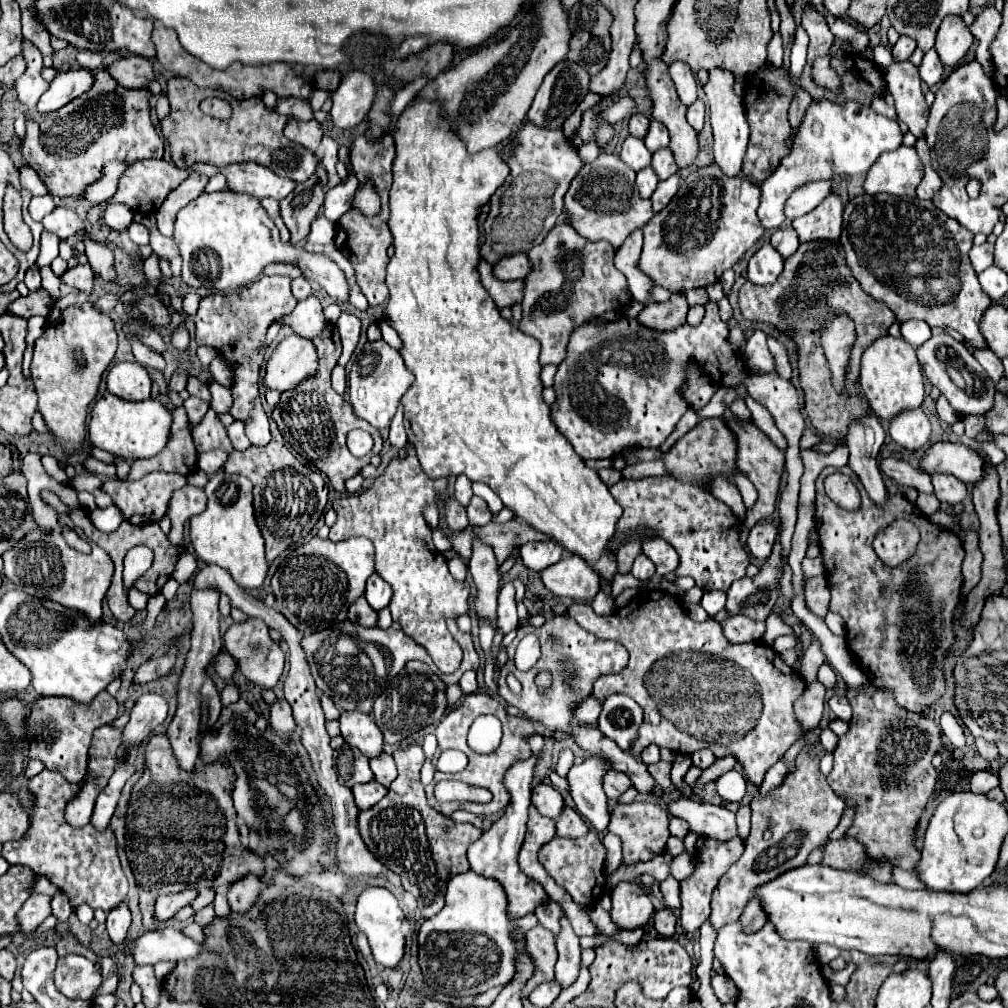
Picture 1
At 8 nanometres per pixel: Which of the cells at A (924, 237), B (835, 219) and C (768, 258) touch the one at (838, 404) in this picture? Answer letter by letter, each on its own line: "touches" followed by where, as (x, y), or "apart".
A: touches (861, 286)
B: touches (820, 240)
C: touches (773, 282)

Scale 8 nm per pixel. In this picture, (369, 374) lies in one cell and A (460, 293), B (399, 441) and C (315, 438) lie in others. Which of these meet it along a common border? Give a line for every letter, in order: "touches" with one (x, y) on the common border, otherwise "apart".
A: touches (409, 371)
B: touches (394, 415)
C: touches (360, 417)

